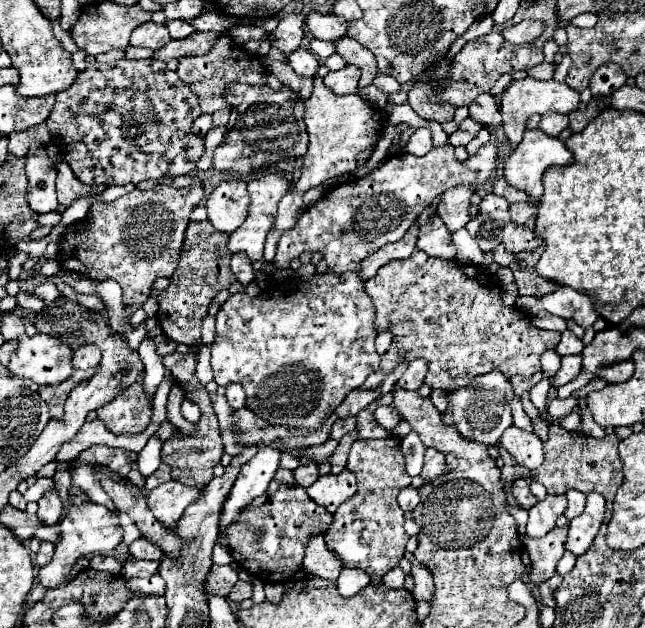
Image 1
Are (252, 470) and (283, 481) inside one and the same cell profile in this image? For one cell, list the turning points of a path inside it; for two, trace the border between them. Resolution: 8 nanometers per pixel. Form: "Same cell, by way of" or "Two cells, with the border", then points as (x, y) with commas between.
Two cells, with the border (229, 547), (228, 528), (239, 521), (241, 513), (257, 497), (265, 493), (280, 467)

